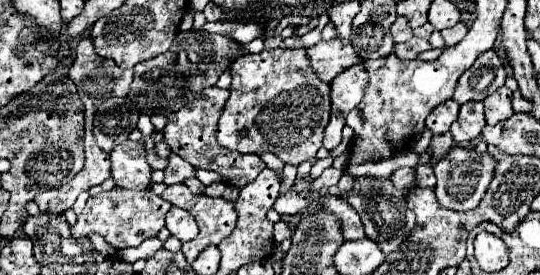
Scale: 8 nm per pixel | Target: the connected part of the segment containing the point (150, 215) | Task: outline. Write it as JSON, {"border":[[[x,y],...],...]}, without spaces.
{"border":[[[113,187],[111,191],[103,191],[89,197],[87,209],[77,217],[77,223],[71,225],[71,233],[73,239],[83,239],[97,233],[115,249],[133,247],[139,245],[143,239],[155,237],[159,229],[165,227],[165,213],[169,211],[169,207],[171,203],[155,195],[151,189],[125,191],[121,187]]]}

